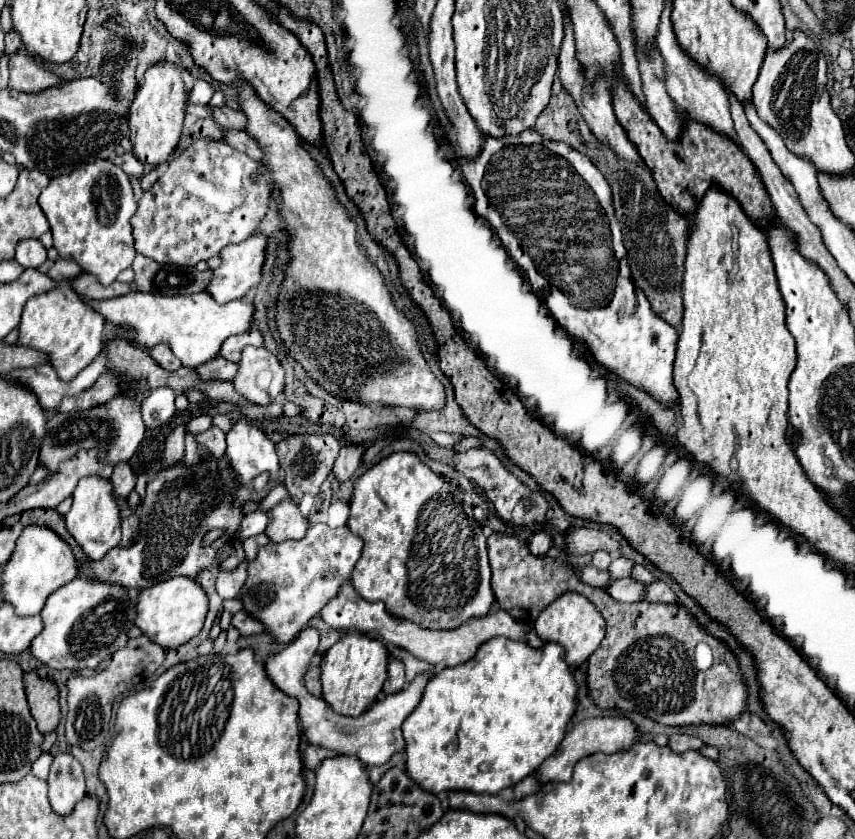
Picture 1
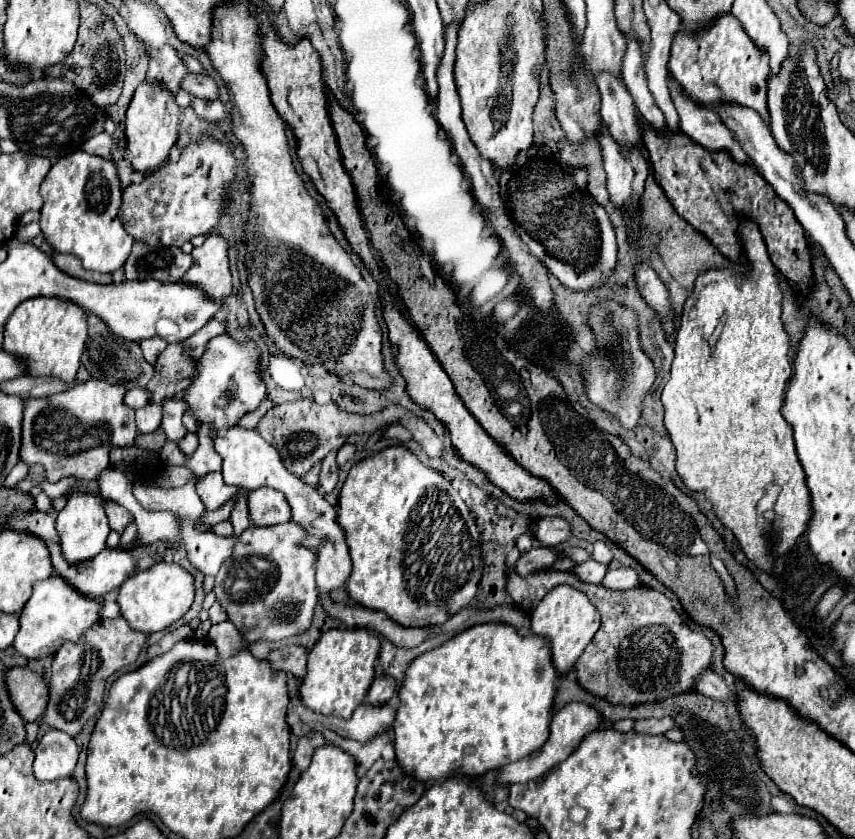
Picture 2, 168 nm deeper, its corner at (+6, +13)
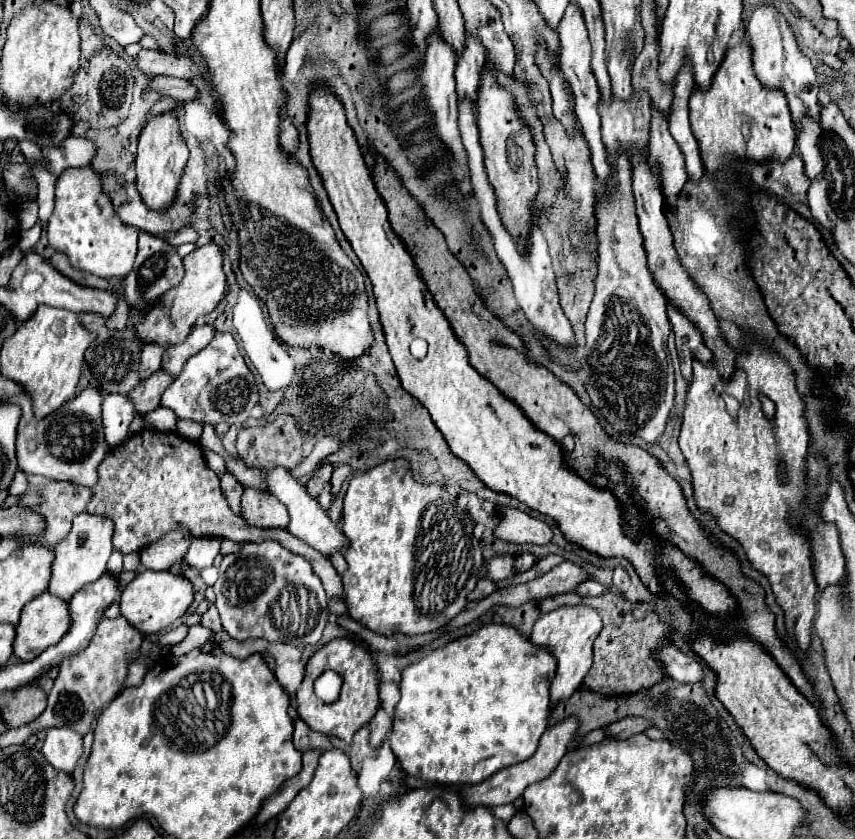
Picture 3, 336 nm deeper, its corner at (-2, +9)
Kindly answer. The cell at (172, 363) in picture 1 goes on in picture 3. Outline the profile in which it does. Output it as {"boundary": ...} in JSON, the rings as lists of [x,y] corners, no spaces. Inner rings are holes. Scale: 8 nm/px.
{"boundary":[[[144,343],[142,349],[142,377],[150,377],[154,371],[158,371],[162,367],[162,357],[166,353],[170,345],[164,343]]]}

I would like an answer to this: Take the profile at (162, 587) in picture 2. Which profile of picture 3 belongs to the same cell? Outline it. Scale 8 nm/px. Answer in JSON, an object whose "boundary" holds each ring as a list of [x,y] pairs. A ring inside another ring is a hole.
{"boundary":[[[142,571],[120,593],[120,611],[122,617],[126,617],[132,623],[132,627],[136,627],[144,635],[152,635],[174,625],[186,613],[192,601],[194,601],[194,589],[186,577],[174,575],[170,571],[168,573]]]}

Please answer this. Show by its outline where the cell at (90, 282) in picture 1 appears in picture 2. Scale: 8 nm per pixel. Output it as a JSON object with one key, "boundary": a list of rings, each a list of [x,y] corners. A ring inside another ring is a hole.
{"boundary":[[[56,253],[56,255],[52,257],[52,261],[54,261],[54,265],[56,265],[60,271],[64,271],[64,273],[76,277],[76,279],[84,279],[84,281],[92,281],[92,283],[112,283],[112,277],[110,277],[110,275],[96,273],[96,271],[86,271],[86,269],[80,265],[80,259],[76,259],[76,257],[72,257],[72,255]]]}

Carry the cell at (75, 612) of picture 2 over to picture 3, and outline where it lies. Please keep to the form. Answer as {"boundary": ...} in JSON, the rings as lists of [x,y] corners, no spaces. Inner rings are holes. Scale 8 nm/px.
{"boundary":[[[48,591],[40,593],[38,597],[34,597],[24,609],[22,609],[22,617],[20,623],[16,625],[16,645],[14,645],[14,655],[20,661],[32,661],[36,659],[42,651],[46,651],[48,647],[58,645],[64,635],[70,631],[72,627],[72,619],[70,619],[70,609],[68,603]]]}

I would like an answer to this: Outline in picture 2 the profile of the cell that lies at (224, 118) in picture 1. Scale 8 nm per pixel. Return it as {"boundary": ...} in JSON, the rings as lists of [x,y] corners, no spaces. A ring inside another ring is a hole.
{"boundary":[[[188,73],[180,87],[184,91],[188,91],[190,95],[196,95],[196,97],[202,97],[202,99],[218,99],[218,87],[214,83],[212,77],[208,75],[198,75],[198,73]]]}

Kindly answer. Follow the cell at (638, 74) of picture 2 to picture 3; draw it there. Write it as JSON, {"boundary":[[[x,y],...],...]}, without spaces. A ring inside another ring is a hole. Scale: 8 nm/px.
{"boundary":[[[654,105],[650,107],[650,153],[654,153],[654,163],[662,167],[662,193],[668,201],[676,199],[676,193],[682,189],[688,179],[684,169],[684,155],[678,143],[672,139],[668,131],[668,119]]]}

